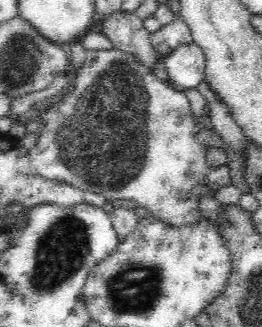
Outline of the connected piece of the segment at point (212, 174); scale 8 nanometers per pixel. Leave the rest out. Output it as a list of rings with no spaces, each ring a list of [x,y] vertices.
[[[115,49],[111,50],[88,50],[84,59],[84,64],[77,68],[78,72],[75,77],[75,83],[71,92],[63,94],[61,101],[49,108],[48,111],[41,114],[44,125],[39,133],[37,145],[29,151],[29,163],[31,169],[41,177],[55,181],[57,183],[67,183],[72,186],[77,186],[82,190],[89,190],[103,195],[107,201],[121,201],[121,203],[131,203],[131,205],[143,207],[147,209],[146,216],[150,217],[158,224],[162,224],[166,229],[176,232],[177,229],[190,228],[191,225],[199,223],[203,218],[203,212],[199,203],[203,197],[214,197],[215,193],[221,187],[227,187],[234,183],[231,176],[231,169],[227,164],[222,164],[217,167],[205,167],[204,155],[205,149],[199,147],[192,138],[192,131],[196,119],[191,110],[189,100],[187,100],[183,91],[179,89],[171,89],[166,82],[155,78],[144,67],[139,65],[139,62],[129,55],[125,55]]]

